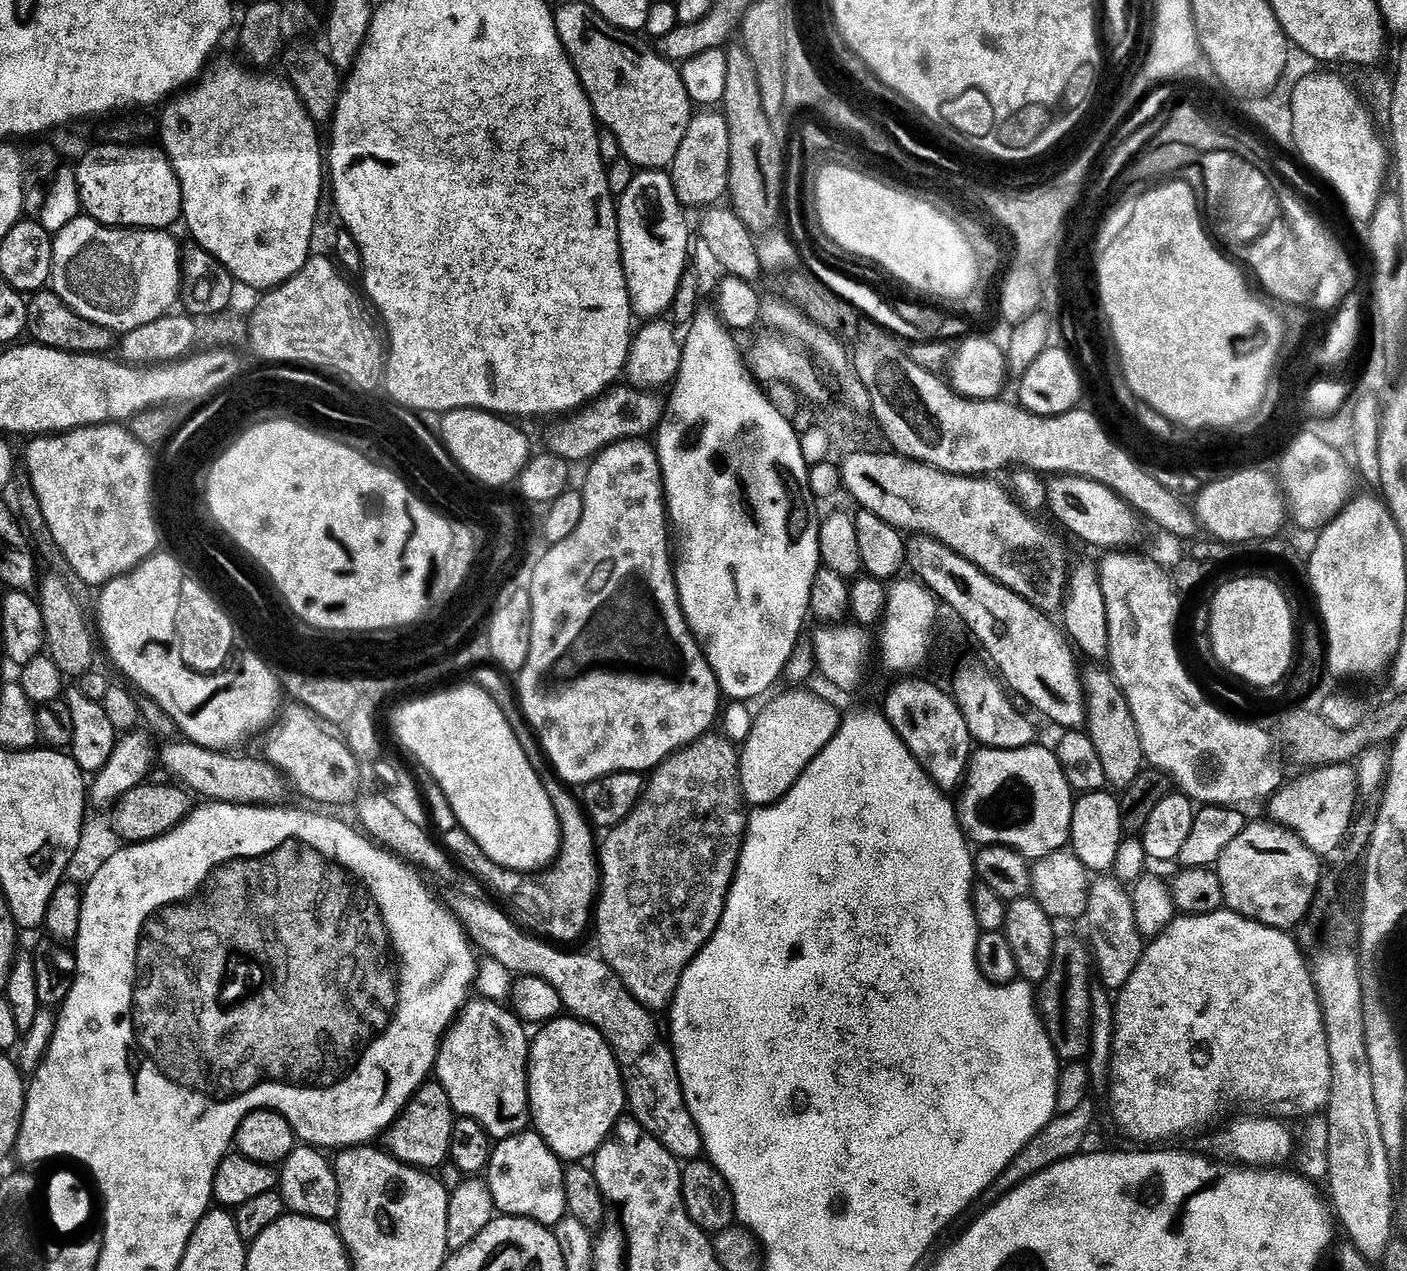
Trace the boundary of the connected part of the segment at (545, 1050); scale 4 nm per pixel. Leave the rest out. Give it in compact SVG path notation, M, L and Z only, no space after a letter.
M557 1018L548 1021L539 1029L540 1032L530 1044L530 1059L528 1062L528 1107L530 1109L530 1120L534 1125L535 1131L540 1133L541 1138L548 1143L550 1150L559 1156L564 1162L584 1162L589 1158L595 1157L596 1151L608 1140L612 1135L612 1130L616 1126L617 1120L621 1119L626 1112L626 1097L624 1094L624 1079L620 1077L620 1067L616 1061L616 1056L612 1053L612 1048L604 1040L604 1036L597 1028L591 1024L584 1023L583 1020L575 1018Z

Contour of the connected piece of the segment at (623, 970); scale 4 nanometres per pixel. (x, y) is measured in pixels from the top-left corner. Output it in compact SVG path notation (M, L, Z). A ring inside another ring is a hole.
M705 734L698 737L693 744L679 748L672 756L667 756L658 767L653 768L646 780L646 787L638 806L621 822L617 828L611 829L608 836L598 848L598 863L602 873L602 895L600 905L594 908L594 932L600 939L600 952L605 964L609 964L614 974L626 986L626 990L638 1003L653 1014L667 1009L675 1001L676 992L684 972L692 965L692 961L700 951L712 940L712 935L718 930L724 907L728 901L728 891L732 889L732 882L736 879L736 868L740 864L740 851L744 849L744 838L748 834L749 813L744 813L746 801L740 790L740 752L733 741L723 735Z

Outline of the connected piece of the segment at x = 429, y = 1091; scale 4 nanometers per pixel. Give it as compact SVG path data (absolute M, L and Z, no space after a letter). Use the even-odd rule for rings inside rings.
M425 1082L396 1115L387 1132L383 1133L383 1147L393 1158L409 1164L411 1168L438 1170L450 1160L450 1134L457 1119L444 1087L438 1082Z

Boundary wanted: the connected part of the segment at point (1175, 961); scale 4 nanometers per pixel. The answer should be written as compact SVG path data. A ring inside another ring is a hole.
M1221 910L1205 916L1181 915L1145 947L1143 959L1114 1000L1112 1079L1106 1097L1116 1119L1116 1128L1122 1135L1137 1140L1140 1146L1160 1146L1163 1140L1172 1140L1175 1136L1187 1137L1192 1134L1192 1124L1200 1124L1200 1120L1204 1120L1200 1084L1196 1084L1196 1080L1192 1080L1192 1084L1168 1084L1168 1056L1172 1056L1172 1060L1176 1060L1176 1056L1188 1056L1188 1048L1196 1044L1182 1042L1182 1026L1188 1024L1204 1032L1214 1028L1214 1040L1220 1044L1220 1052L1224 1052L1228 1068L1232 1068L1232 1084L1236 1084L1236 1096L1244 1100L1245 1110L1257 1108L1260 1111L1257 1113L1285 1118L1294 1115L1296 1108L1300 1112L1308 1107L1327 1109L1334 1069L1324 1029L1324 1012L1320 1008L1320 997L1316 994L1316 984L1308 971L1304 953L1299 943L1288 936L1291 935L1287 931L1268 928L1255 920L1245 920L1237 912ZM1192 946L1194 952L1206 958L1206 962L1202 963L1198 990L1192 992L1186 1002L1186 1006L1192 1004L1192 1008L1184 1008L1186 1012L1182 1014L1178 986L1180 962L1186 962L1186 958L1190 962Z

